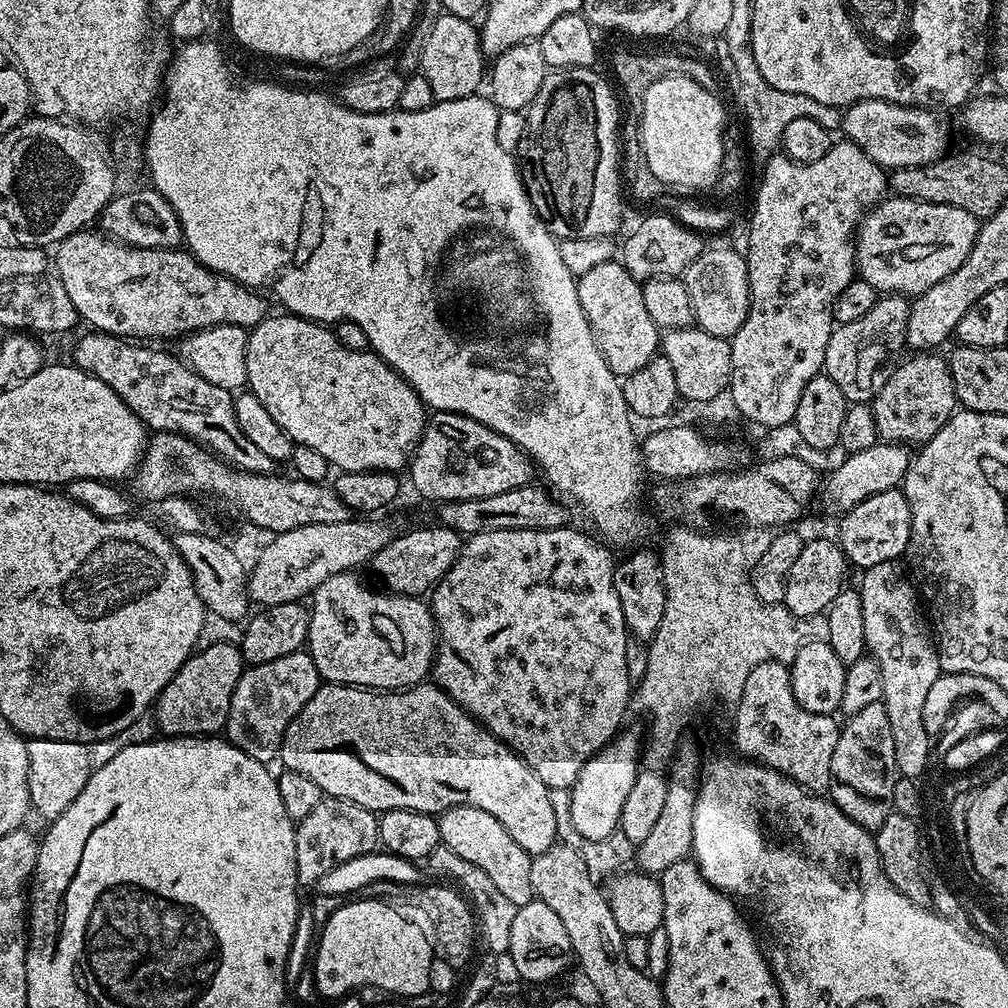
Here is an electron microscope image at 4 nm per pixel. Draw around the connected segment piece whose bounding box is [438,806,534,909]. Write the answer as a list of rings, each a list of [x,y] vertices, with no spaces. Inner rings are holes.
[[[458,806],[439,813],[438,819],[441,845],[454,850],[458,858],[466,858],[466,862],[478,866],[478,870],[483,870],[494,881],[494,887],[507,900],[514,902],[516,909],[526,906],[534,899],[530,886],[532,855],[522,850],[522,846],[518,846],[510,834],[506,834],[506,829],[502,822],[498,822],[498,818],[493,818],[491,814],[486,814],[486,810],[478,810],[474,806]]]

